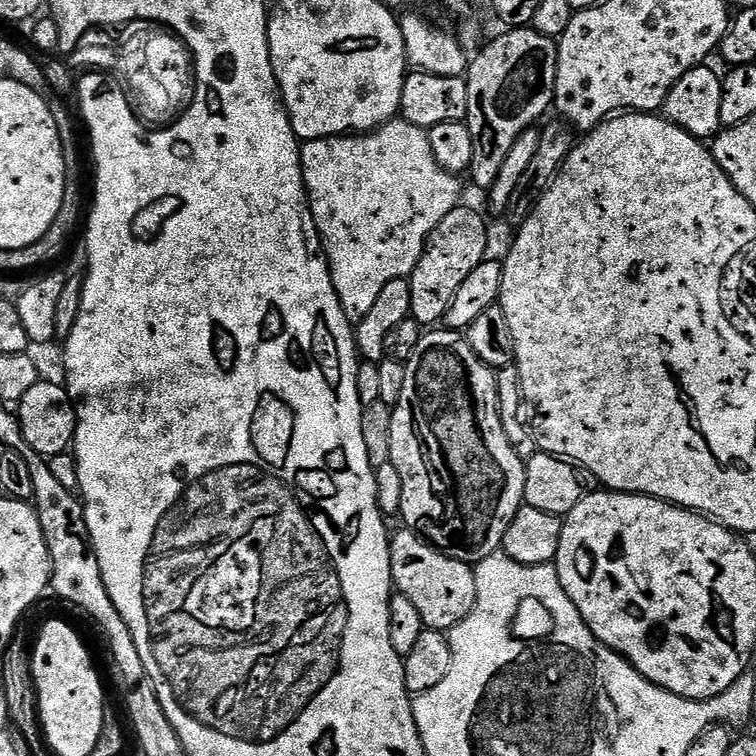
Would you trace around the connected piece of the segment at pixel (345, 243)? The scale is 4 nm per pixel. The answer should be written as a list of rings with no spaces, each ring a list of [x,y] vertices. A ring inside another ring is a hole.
[[[402,118],[388,120],[371,132],[305,140],[300,149],[300,165],[312,226],[315,235],[320,235],[322,255],[328,261],[338,302],[348,321],[358,322],[370,314],[386,282],[411,277],[428,235],[461,203],[460,184],[456,181],[459,179],[438,166],[427,131]]]

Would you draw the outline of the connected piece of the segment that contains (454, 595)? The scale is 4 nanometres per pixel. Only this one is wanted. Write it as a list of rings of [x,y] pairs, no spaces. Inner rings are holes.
[[[411,530],[391,537],[392,582],[395,591],[414,604],[425,629],[447,633],[474,610],[476,574],[473,565],[450,558]]]

